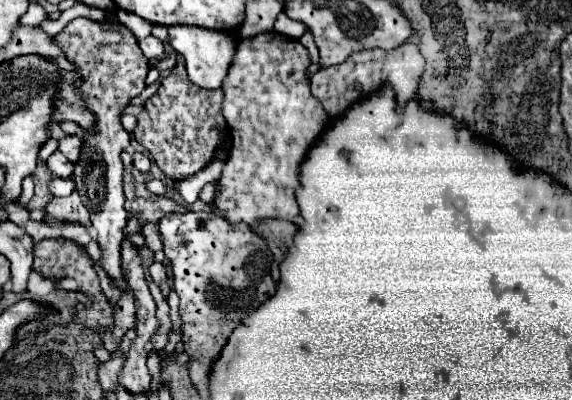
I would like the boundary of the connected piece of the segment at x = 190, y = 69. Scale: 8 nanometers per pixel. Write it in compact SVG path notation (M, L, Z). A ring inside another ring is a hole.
M171 26L169 44L185 58L187 74L193 84L207 90L221 88L221 82L227 74L227 66L231 64L231 58L235 54L235 40L229 34L217 30L195 30L191 26Z

